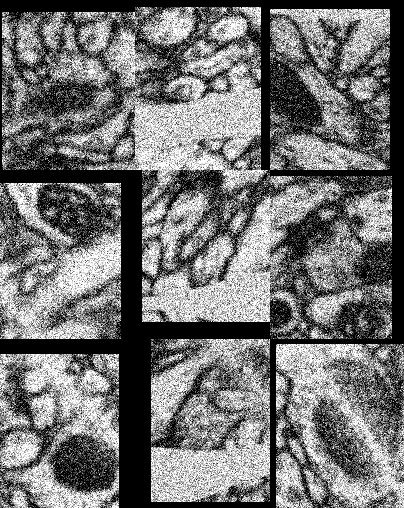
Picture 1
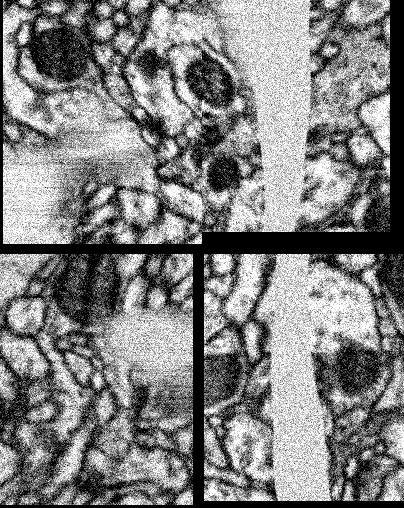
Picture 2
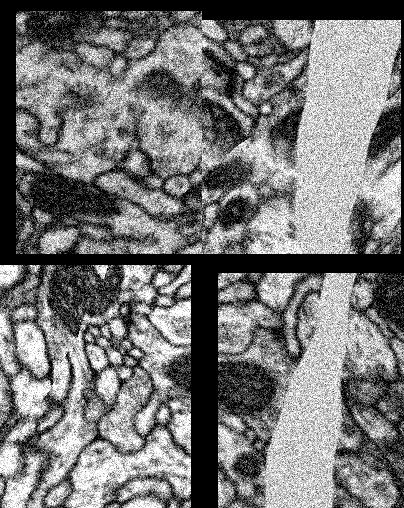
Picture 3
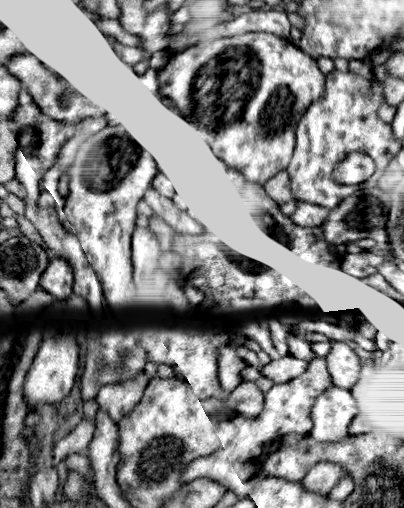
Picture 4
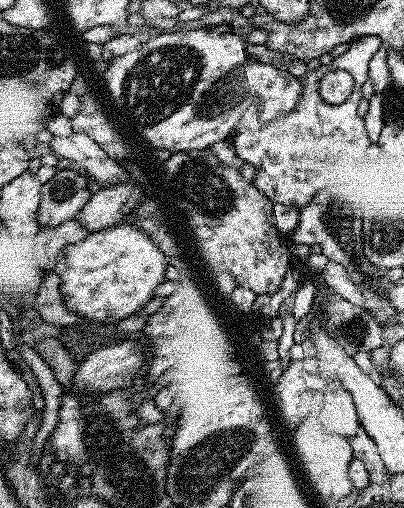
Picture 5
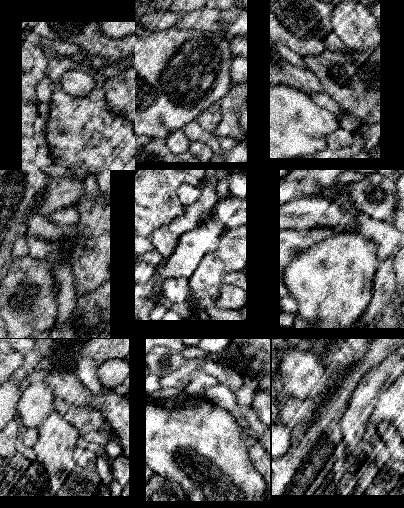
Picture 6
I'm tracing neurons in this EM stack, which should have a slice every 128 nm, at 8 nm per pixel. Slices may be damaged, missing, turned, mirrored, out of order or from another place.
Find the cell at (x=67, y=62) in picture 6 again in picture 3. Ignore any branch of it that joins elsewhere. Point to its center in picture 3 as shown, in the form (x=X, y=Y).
(x=95, y=138)

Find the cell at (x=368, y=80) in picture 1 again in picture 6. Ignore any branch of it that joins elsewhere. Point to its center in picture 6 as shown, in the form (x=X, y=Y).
(x=114, y=372)

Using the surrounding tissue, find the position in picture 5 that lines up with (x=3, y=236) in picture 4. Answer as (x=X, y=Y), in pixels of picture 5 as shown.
(x=40, y=178)

